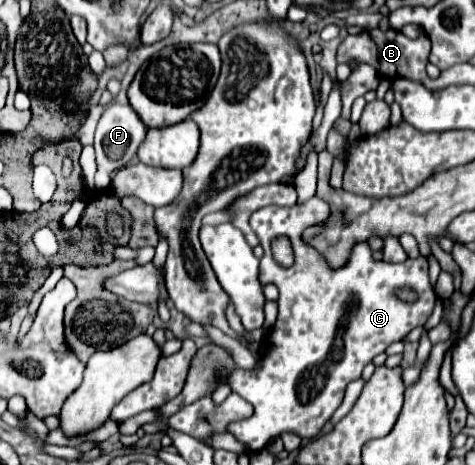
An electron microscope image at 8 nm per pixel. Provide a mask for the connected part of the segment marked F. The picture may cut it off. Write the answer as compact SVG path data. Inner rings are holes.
M110 104L100 122L98 122L98 128L96 128L96 138L94 138L94 150L96 150L96 164L98 164L98 170L96 170L96 178L94 178L94 184L96 184L96 190L106 190L108 184L112 182L110 176L114 172L118 172L122 166L126 166L138 152L140 144L144 142L146 138L146 126L142 124L142 120L138 118L138 114L132 110L132 106L122 106L122 104Z

